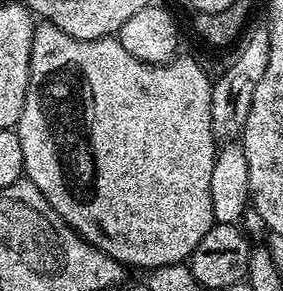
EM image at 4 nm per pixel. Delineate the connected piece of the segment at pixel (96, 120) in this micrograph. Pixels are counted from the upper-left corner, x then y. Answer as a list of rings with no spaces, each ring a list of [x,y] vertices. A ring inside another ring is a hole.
[[[45,22],[39,23],[34,29],[28,90],[24,98],[24,110],[20,110],[16,125],[20,151],[24,154],[22,170],[25,179],[34,184],[36,190],[44,194],[44,198],[48,198],[52,210],[56,210],[56,214],[64,218],[69,228],[79,232],[89,244],[96,246],[104,254],[116,258],[116,262],[120,262],[127,269],[149,270],[189,261],[192,250],[196,250],[196,242],[200,242],[200,238],[204,238],[204,234],[208,234],[208,230],[215,224],[211,197],[212,168],[216,153],[210,93],[212,80],[211,77],[206,77],[205,70],[192,57],[181,56],[167,64],[149,64],[128,54],[128,50],[124,50],[124,46],[114,36],[82,41]]]

